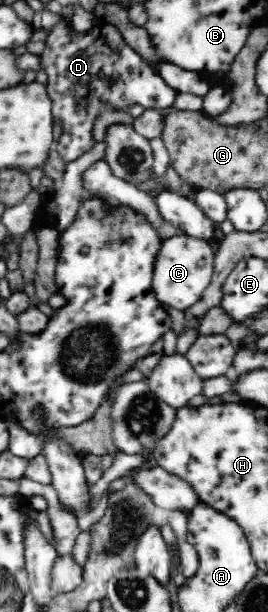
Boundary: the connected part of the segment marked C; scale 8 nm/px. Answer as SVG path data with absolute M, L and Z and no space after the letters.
M186 234L160 240L152 268L152 288L158 302L178 310L190 308L202 298L211 282L216 245Z

